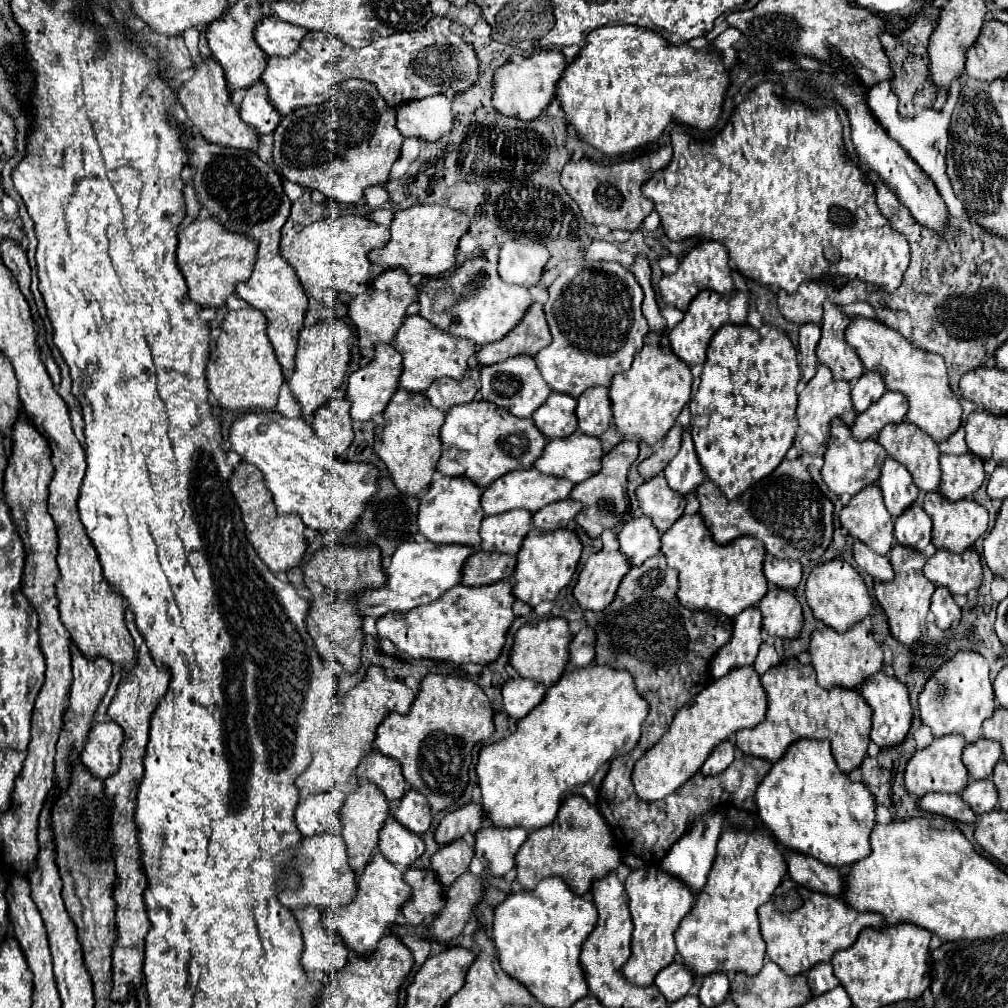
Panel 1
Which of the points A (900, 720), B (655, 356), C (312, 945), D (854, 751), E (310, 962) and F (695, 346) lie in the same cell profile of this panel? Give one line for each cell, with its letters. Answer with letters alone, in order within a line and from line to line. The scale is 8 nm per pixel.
A
B
C E
D
F

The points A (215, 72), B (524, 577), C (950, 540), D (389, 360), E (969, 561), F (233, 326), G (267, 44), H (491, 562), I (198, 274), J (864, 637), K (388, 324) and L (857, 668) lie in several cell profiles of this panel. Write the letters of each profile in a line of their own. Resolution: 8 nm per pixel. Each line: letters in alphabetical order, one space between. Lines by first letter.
A
B
C
D
E
F
G
H
I
J L
K

